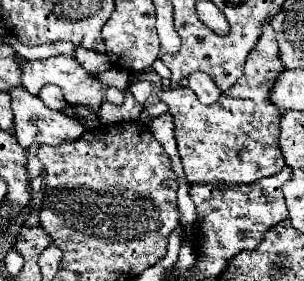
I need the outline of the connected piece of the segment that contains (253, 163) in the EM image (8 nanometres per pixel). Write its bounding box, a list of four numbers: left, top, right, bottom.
[159,25,285,189]

